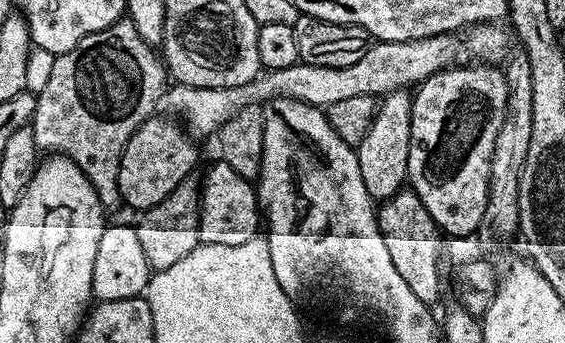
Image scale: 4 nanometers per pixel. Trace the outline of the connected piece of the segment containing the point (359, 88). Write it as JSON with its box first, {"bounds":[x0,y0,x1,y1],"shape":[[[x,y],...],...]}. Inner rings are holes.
{"bounds":[165,22,513,135],"shape":[[[484,22],[452,35],[442,34],[404,42],[375,42],[365,56],[357,60],[357,64],[345,64],[345,68],[321,68],[299,62],[289,68],[260,73],[254,82],[241,84],[237,88],[193,88],[175,84],[166,91],[165,106],[167,102],[172,115],[180,114],[184,118],[182,121],[192,135],[214,135],[226,122],[231,121],[232,116],[263,100],[259,98],[274,100],[286,96],[298,102],[307,102],[310,106],[326,108],[338,104],[340,100],[350,100],[352,96],[382,96],[393,90],[418,87],[429,76],[449,70],[452,66],[502,63],[512,49],[513,38],[501,27],[494,22]]]}

